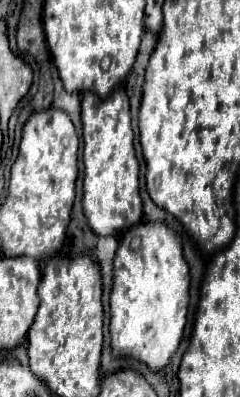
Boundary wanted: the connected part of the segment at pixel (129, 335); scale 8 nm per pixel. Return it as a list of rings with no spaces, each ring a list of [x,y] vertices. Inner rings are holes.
[[[142,222],[138,224],[138,228],[128,230],[114,258],[114,284],[112,284],[112,294],[110,294],[112,354],[116,358],[134,358],[146,364],[152,372],[164,370],[182,340],[186,314],[188,314],[188,302],[190,302],[188,288],[190,288],[190,274],[188,274],[188,264],[182,256],[180,240],[166,224]],[[132,238],[140,238],[142,246],[138,250],[132,250],[130,246]]]

